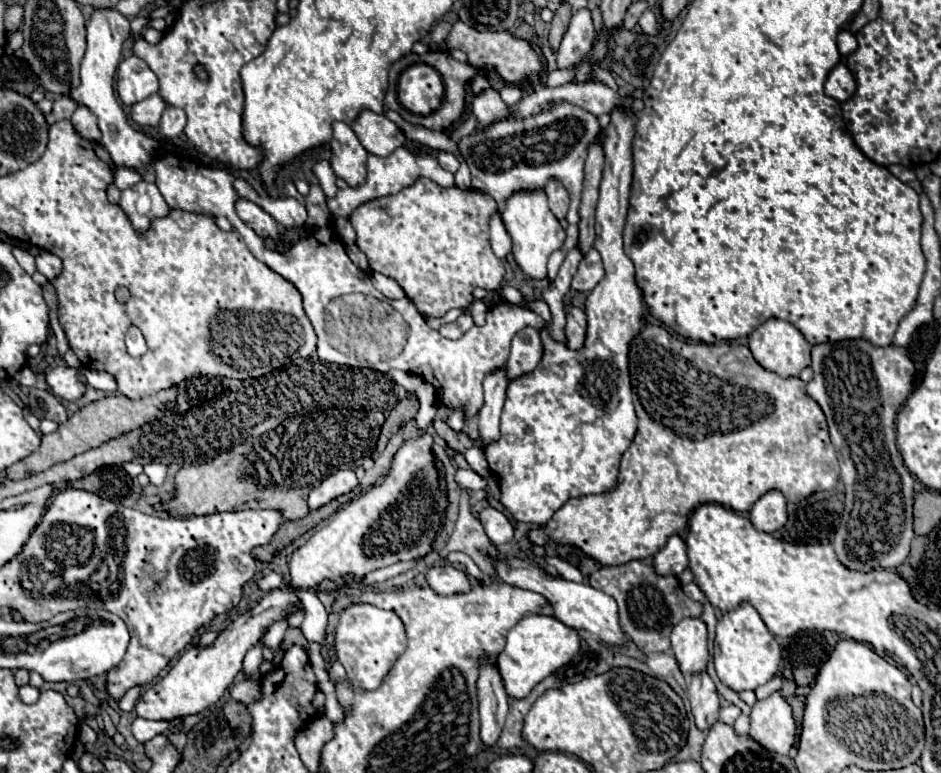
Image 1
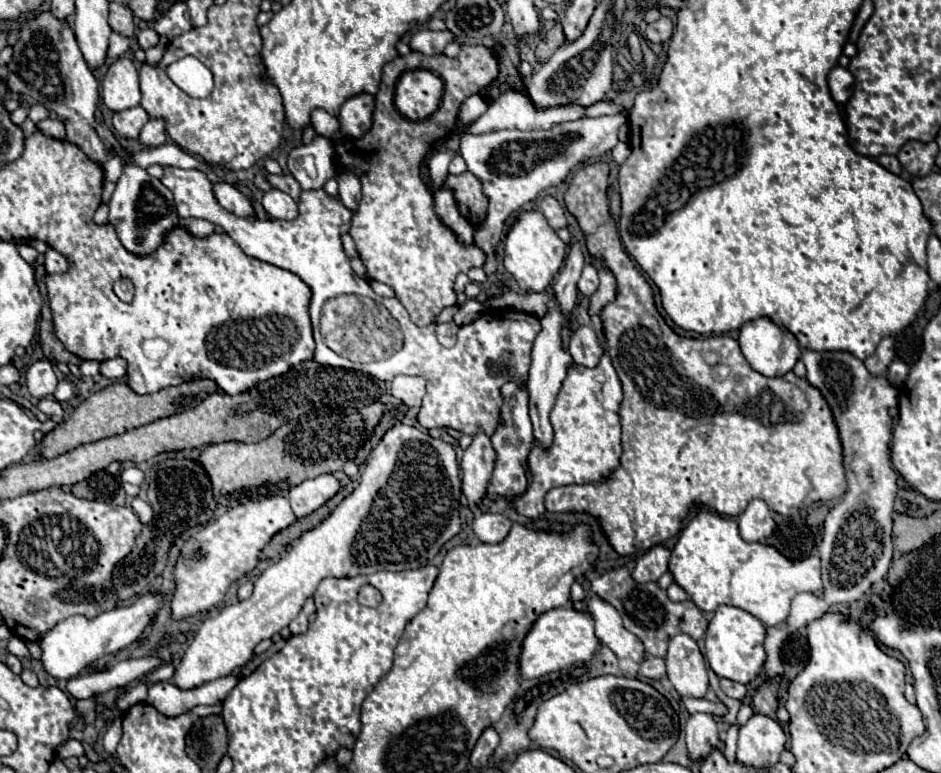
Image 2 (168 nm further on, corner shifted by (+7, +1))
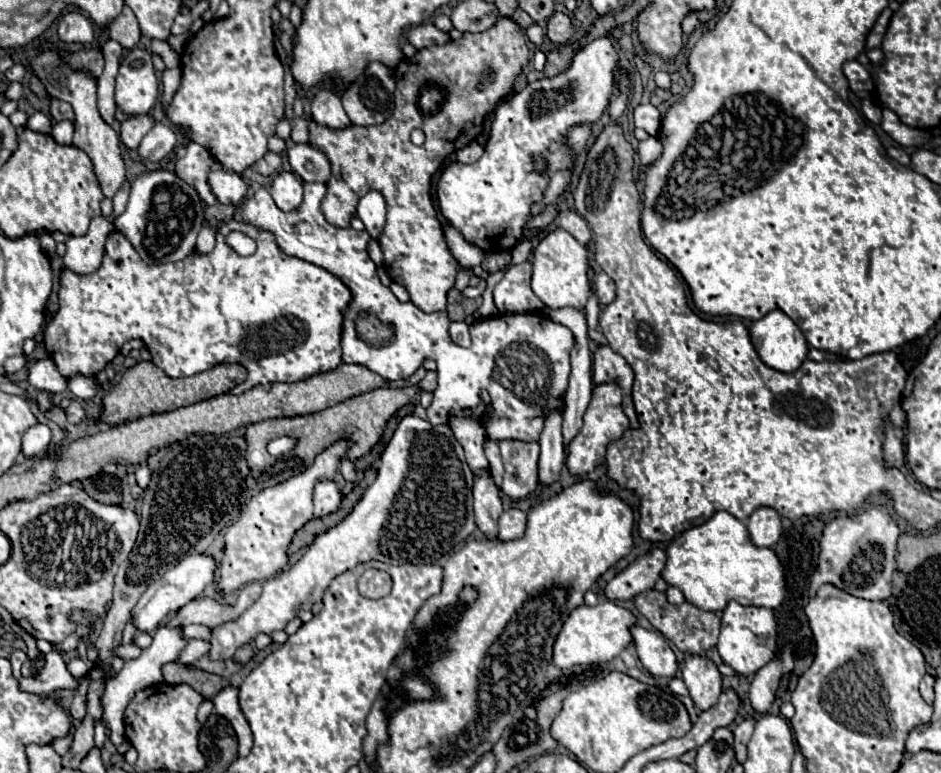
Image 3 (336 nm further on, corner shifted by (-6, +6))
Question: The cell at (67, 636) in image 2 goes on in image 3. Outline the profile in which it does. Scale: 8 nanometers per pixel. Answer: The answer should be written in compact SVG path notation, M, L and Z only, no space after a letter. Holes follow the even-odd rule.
M194 553L182 559L174 569L166 571L162 579L152 583L146 593L140 597L136 607L132 609L132 619L138 629L142 631L154 631L162 619L172 615L176 609L184 607L192 599L196 599L208 585L214 583L214 571L216 571L216 559L210 553Z

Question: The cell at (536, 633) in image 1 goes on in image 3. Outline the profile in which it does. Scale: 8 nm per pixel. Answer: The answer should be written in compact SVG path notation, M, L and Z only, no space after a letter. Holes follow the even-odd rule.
M600 601L594 607L582 605L576 607L566 619L556 643L554 643L554 665L572 667L572 665L598 665L604 661L612 661L624 649L634 645L630 629L636 625L636 615L630 609L624 609L612 601Z

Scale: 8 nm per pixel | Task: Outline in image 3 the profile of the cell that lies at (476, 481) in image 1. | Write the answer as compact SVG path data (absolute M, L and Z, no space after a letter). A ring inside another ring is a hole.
M500 441L498 447L504 463L502 491L510 499L520 501L538 487L540 445L522 441Z

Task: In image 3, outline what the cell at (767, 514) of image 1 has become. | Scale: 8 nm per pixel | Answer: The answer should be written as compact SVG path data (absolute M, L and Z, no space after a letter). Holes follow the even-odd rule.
M770 507L756 509L750 515L746 527L748 527L750 541L756 547L772 547L780 539L780 533L782 533L780 515Z

